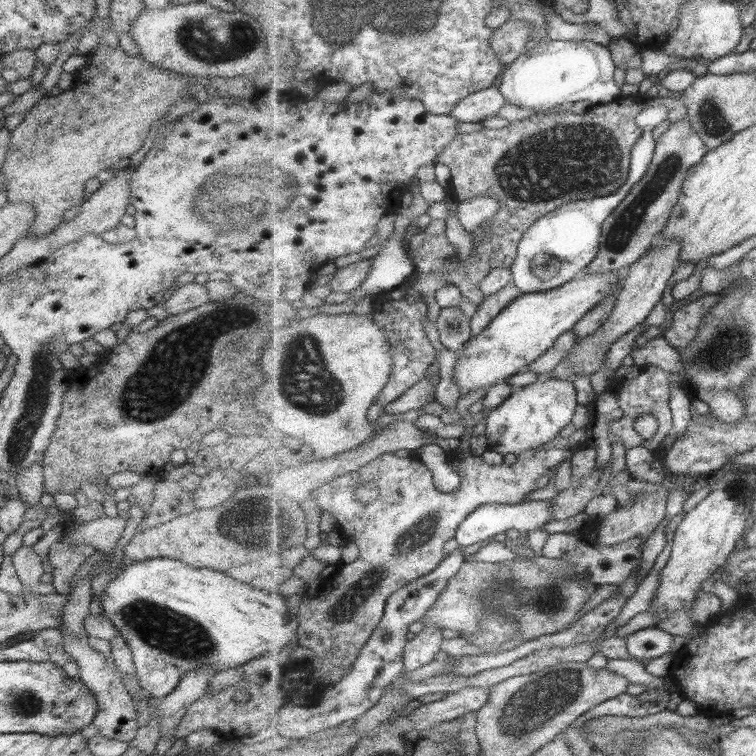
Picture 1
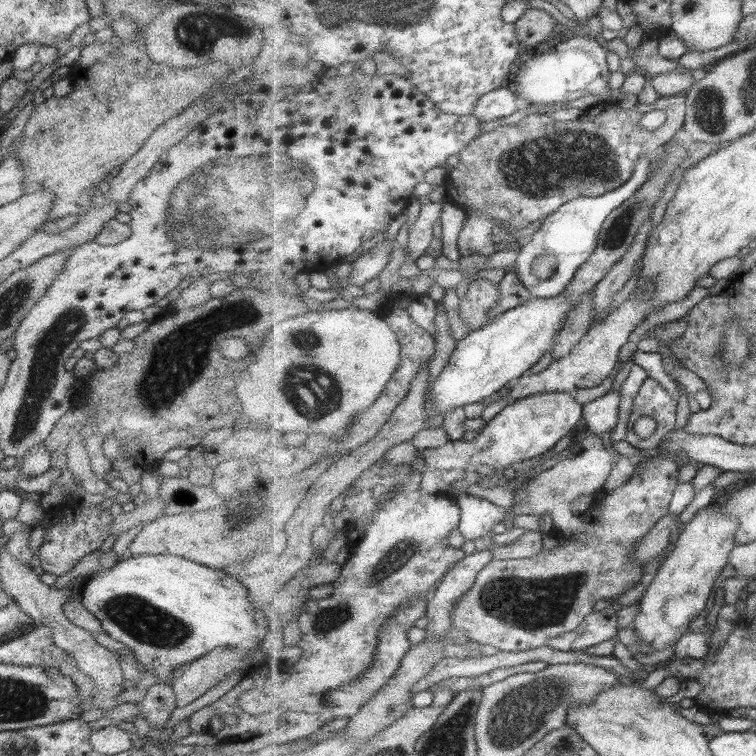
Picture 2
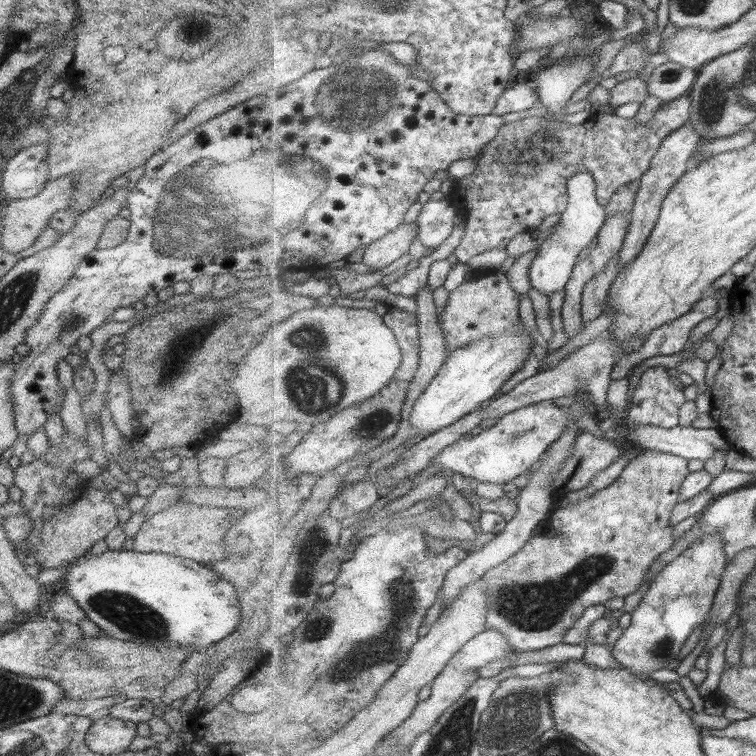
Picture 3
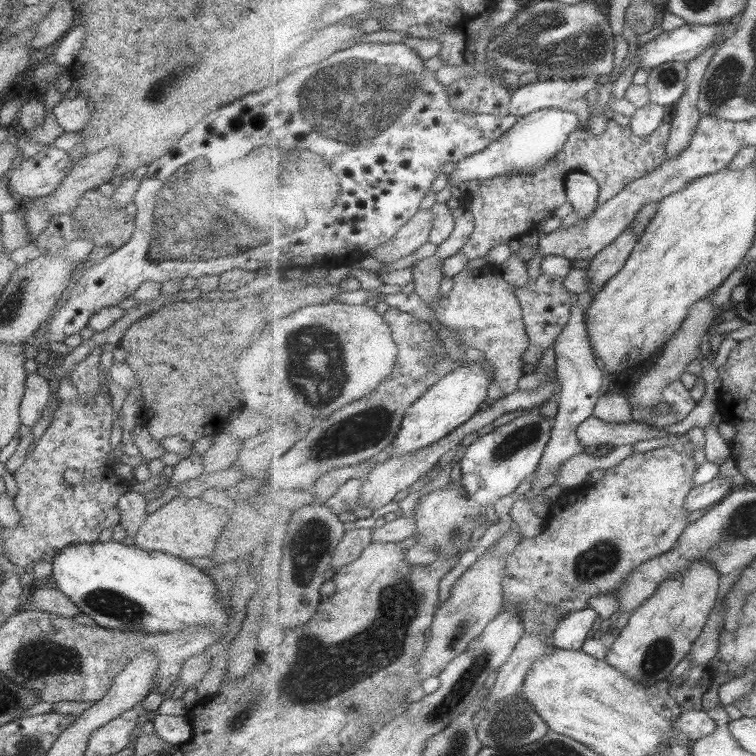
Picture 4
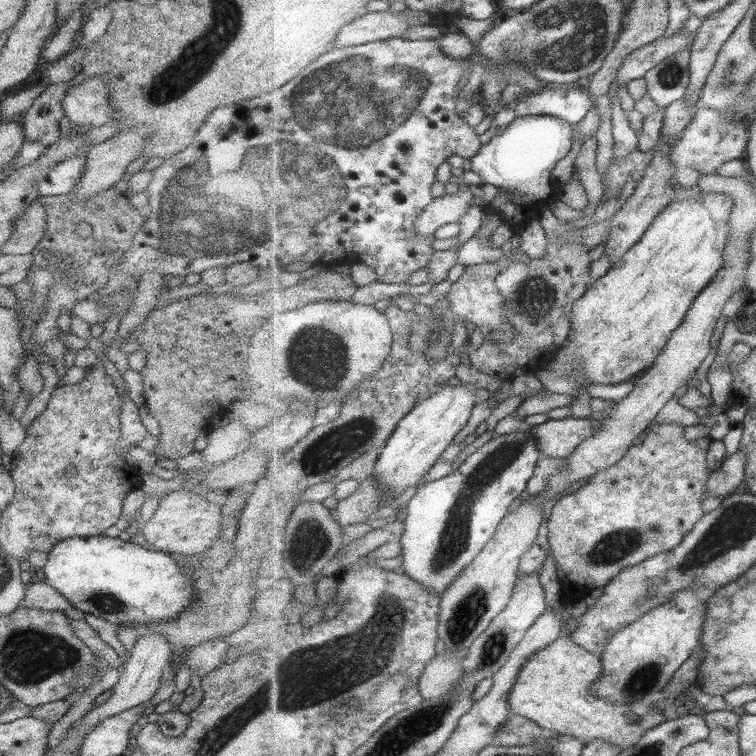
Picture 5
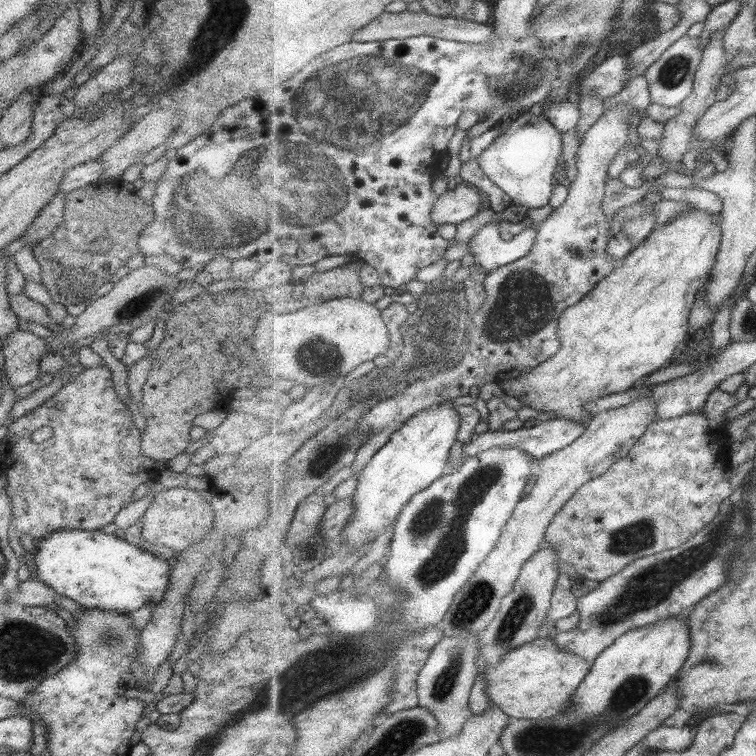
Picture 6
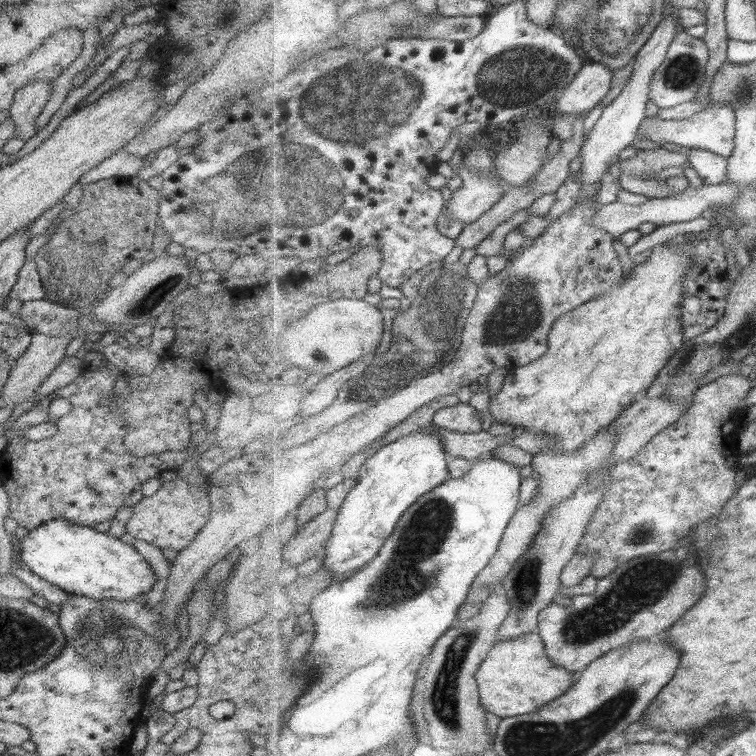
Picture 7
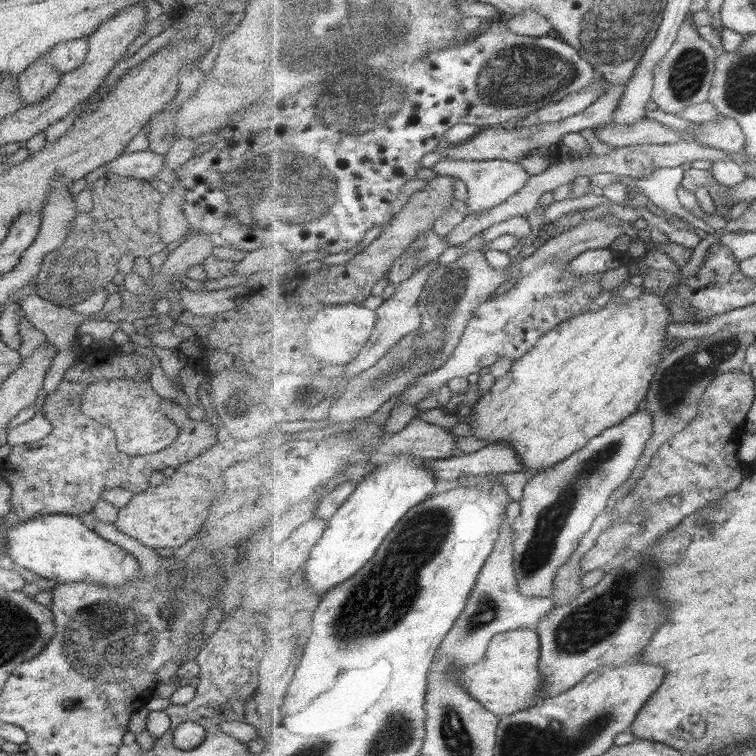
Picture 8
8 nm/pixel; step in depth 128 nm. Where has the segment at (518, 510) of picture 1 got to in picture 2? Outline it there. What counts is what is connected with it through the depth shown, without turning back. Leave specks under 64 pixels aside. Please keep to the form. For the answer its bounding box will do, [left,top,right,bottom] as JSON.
[457,495,515,544]

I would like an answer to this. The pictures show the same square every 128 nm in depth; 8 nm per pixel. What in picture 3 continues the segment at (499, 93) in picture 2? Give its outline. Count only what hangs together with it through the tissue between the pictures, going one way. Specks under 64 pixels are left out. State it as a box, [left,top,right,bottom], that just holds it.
[493,83,540,116]

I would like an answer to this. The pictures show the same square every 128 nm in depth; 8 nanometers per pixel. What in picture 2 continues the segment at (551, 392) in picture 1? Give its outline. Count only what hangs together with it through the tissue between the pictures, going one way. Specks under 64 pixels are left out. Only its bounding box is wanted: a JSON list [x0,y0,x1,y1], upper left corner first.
[422,392,584,473]

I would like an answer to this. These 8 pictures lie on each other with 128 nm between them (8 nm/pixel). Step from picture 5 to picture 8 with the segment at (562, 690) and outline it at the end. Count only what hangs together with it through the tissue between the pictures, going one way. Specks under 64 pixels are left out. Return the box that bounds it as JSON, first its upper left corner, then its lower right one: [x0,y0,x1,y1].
[456,628,543,718]

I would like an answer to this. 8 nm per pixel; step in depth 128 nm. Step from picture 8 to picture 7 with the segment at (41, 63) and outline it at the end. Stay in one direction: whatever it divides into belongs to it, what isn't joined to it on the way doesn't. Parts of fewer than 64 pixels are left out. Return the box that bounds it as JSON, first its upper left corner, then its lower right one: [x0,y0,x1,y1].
[7,79,54,141]

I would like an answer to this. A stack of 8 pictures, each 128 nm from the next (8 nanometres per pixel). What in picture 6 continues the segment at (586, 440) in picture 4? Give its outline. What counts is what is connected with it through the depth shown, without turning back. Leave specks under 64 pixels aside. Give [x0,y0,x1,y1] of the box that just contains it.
[462,418,587,461]

